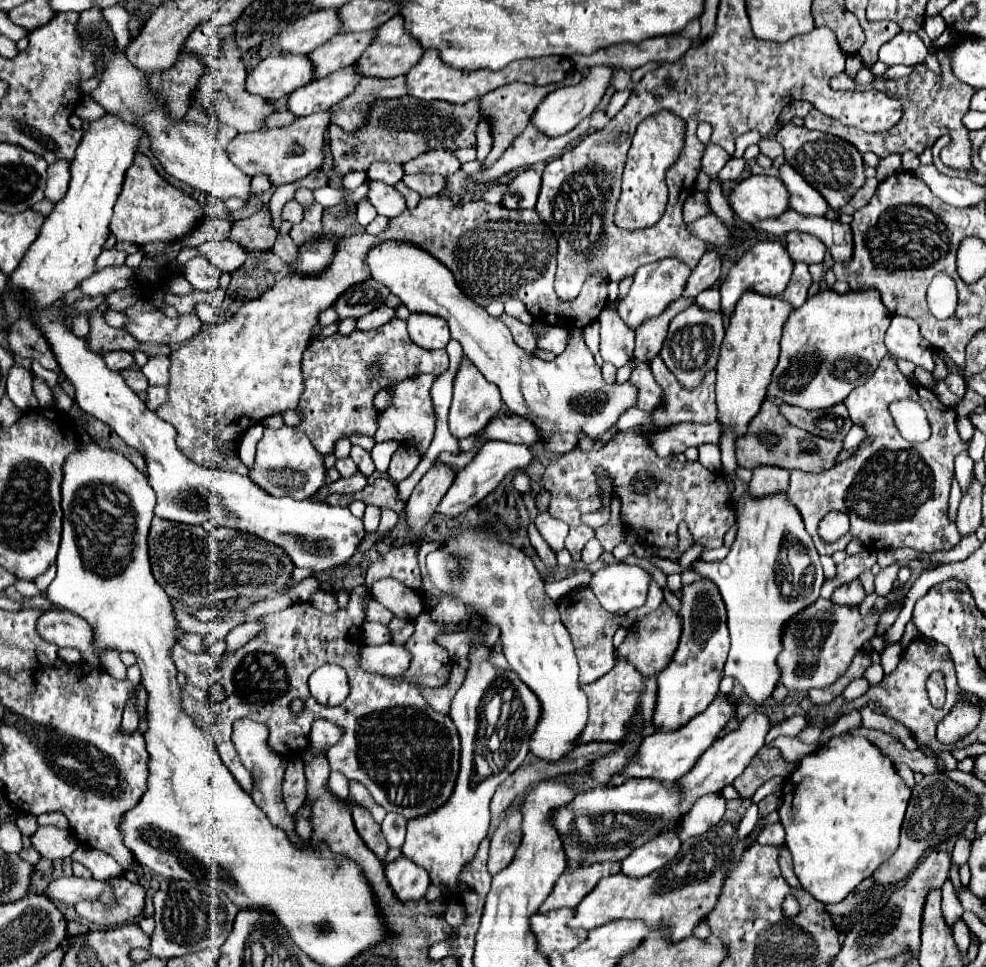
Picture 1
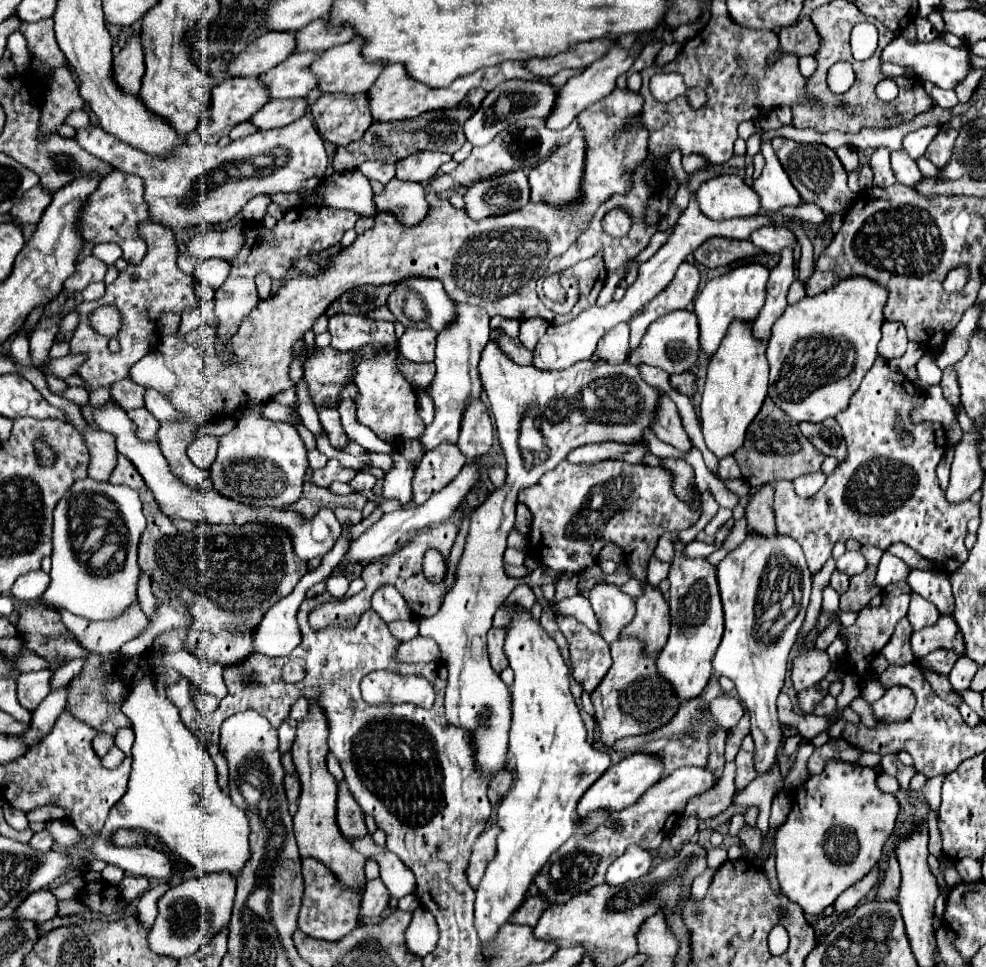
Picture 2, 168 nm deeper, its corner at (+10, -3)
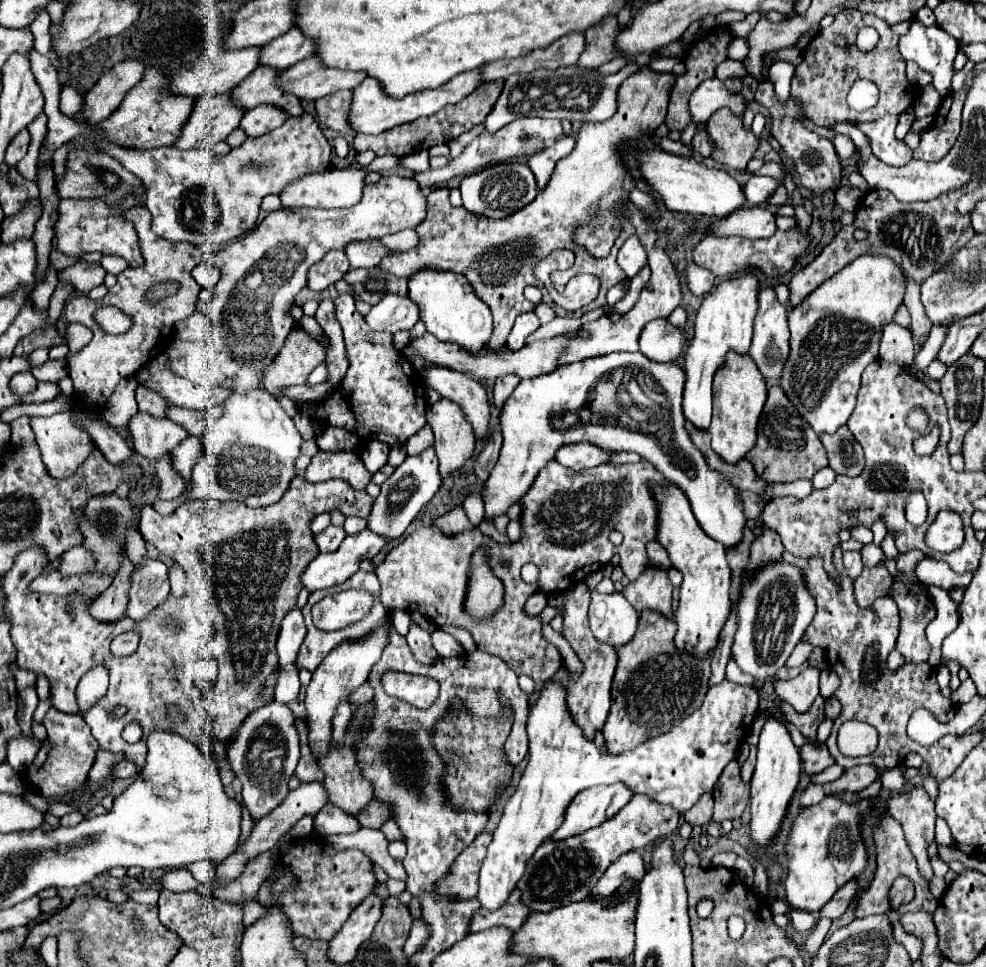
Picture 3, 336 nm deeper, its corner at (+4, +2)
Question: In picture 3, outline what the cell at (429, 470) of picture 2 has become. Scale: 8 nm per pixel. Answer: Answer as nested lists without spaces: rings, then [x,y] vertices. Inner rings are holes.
[[[440,399],[438,403],[430,405],[426,419],[436,437],[434,449],[436,449],[438,461],[440,461],[440,475],[442,475],[442,479],[446,479],[452,471],[460,469],[472,457],[474,445],[476,445],[474,431],[468,427],[468,419],[462,415],[462,409],[456,403],[450,403],[450,399]]]

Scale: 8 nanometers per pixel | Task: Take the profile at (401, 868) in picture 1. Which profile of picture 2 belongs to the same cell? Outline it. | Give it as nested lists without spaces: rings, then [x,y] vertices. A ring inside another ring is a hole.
[[[380,878],[376,880],[368,880],[366,882],[366,890],[364,890],[364,900],[360,906],[360,916],[372,916],[378,918],[390,904],[390,892],[384,886],[384,882]]]

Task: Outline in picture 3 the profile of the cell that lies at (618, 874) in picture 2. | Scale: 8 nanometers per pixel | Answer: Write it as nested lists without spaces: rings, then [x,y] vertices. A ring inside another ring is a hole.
[[[628,851],[626,855],[620,855],[602,875],[602,879],[598,879],[598,883],[592,887],[590,897],[592,899],[604,899],[610,897],[626,879],[636,879],[640,881],[644,877],[646,869],[642,863],[642,857],[636,851]]]

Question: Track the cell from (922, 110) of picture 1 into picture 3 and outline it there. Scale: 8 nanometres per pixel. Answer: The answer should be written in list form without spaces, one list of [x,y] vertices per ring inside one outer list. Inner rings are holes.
[[[844,9],[842,13],[838,13],[836,21],[830,27],[820,29],[820,33],[810,41],[810,47],[806,47],[806,51],[802,53],[802,63],[796,69],[798,87],[800,87],[800,101],[806,109],[808,119],[814,125],[828,127],[828,125],[834,125],[834,123],[874,121],[874,119],[880,119],[884,115],[900,115],[902,111],[906,111],[914,103],[918,89],[908,82],[906,62],[901,57],[898,42],[898,35],[894,35],[890,31],[888,23],[878,19],[876,15],[866,15],[866,13],[856,11],[856,9]],[[862,27],[874,27],[880,33],[878,45],[868,53],[858,51],[856,45],[854,45],[856,35]],[[836,33],[844,33],[848,37],[848,41],[850,41],[848,51],[840,51],[832,45],[832,39],[834,39]],[[852,77],[866,77],[872,83],[876,83],[876,87],[880,89],[880,101],[870,111],[872,115],[856,115],[854,111],[848,109],[846,95],[852,87]]]

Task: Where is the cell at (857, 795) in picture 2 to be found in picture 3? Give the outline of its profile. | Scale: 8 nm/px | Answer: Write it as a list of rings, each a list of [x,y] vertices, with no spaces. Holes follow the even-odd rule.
[[[828,795],[798,815],[786,845],[790,873],[784,885],[786,899],[792,909],[820,911],[844,883],[866,869],[866,849],[860,837],[858,821],[862,813],[870,811],[872,801],[868,799],[856,805],[846,805],[834,795]]]

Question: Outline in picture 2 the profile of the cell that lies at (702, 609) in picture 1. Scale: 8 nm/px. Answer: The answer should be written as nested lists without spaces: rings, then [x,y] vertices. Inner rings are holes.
[[[678,544],[676,556],[670,568],[670,576],[668,576],[672,630],[664,650],[656,660],[660,676],[668,680],[668,684],[672,684],[672,692],[680,700],[680,704],[700,696],[700,692],[706,688],[708,680],[714,674],[712,658],[716,654],[716,648],[720,646],[722,632],[724,632],[716,568],[708,564],[704,558],[696,558],[696,560],[686,558],[682,550],[684,548]]]

